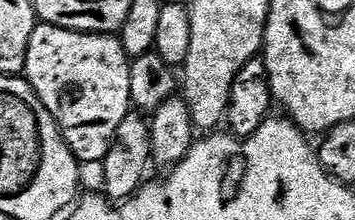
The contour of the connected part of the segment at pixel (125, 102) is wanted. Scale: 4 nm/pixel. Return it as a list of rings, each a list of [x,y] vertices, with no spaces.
[[[38,23],[30,37],[30,46],[26,49],[25,80],[36,91],[44,107],[54,118],[62,131],[66,146],[71,149],[79,162],[105,161],[108,151],[114,146],[118,128],[126,117],[131,116],[130,69],[132,57],[126,52],[117,36],[105,33],[80,33],[76,30],[61,29],[59,25]]]

